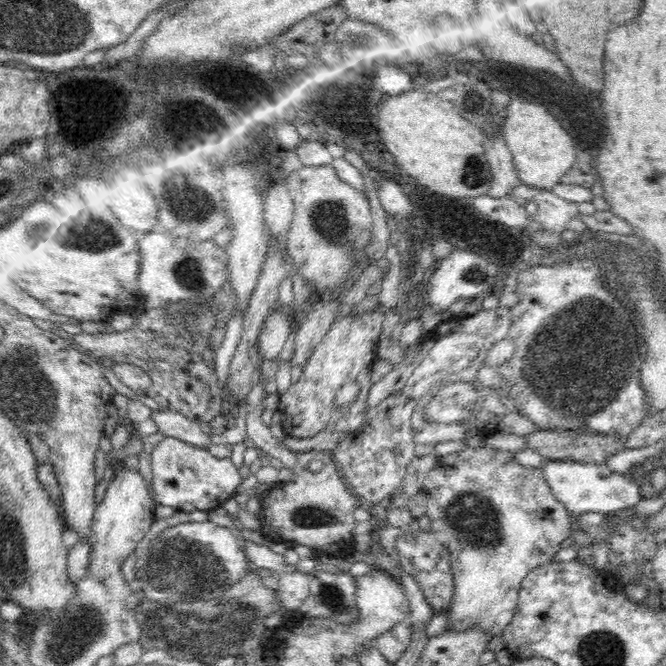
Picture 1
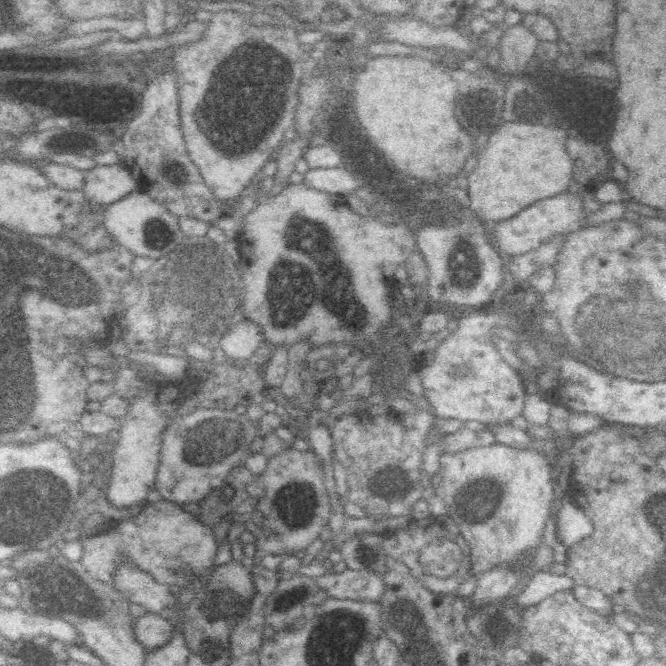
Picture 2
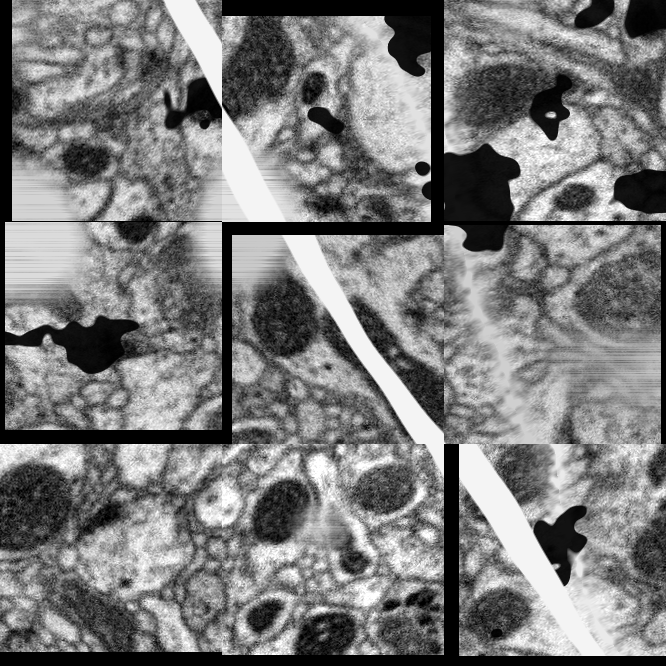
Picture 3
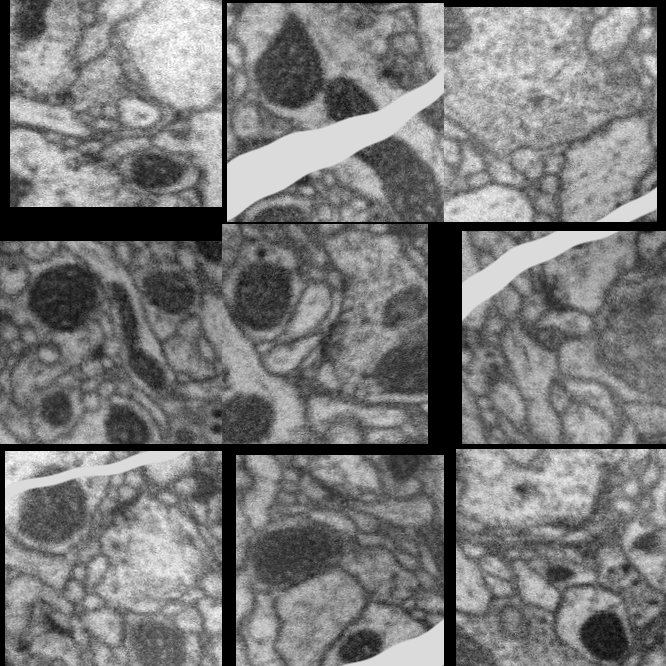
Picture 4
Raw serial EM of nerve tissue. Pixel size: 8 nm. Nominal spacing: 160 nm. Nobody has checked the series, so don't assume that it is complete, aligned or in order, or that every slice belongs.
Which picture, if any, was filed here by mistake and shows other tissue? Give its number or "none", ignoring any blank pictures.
none

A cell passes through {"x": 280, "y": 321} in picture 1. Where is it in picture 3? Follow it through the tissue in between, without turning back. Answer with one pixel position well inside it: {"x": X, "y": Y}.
{"x": 245, "y": 362}

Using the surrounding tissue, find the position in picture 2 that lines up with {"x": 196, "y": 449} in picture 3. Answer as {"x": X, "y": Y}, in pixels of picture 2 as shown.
{"x": 196, "y": 454}

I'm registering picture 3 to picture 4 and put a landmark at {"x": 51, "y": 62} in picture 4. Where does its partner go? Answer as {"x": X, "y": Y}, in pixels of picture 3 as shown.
{"x": 284, "y": 87}

